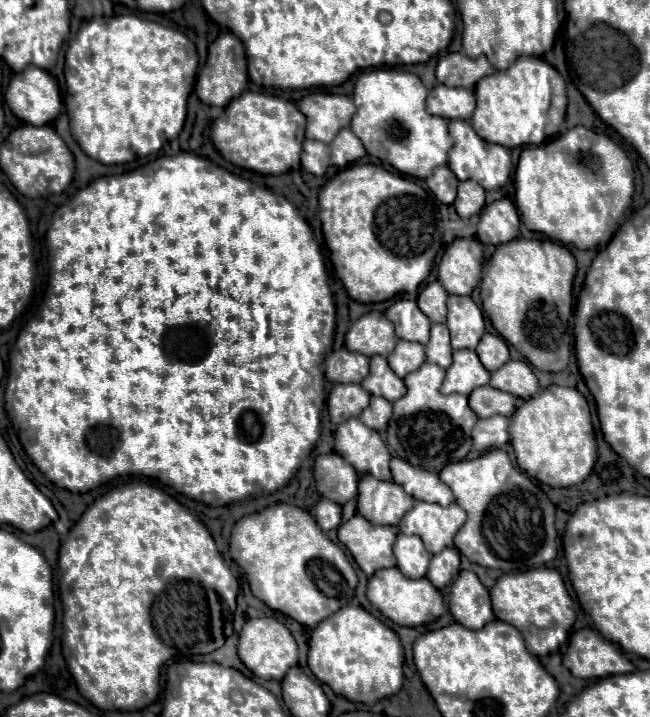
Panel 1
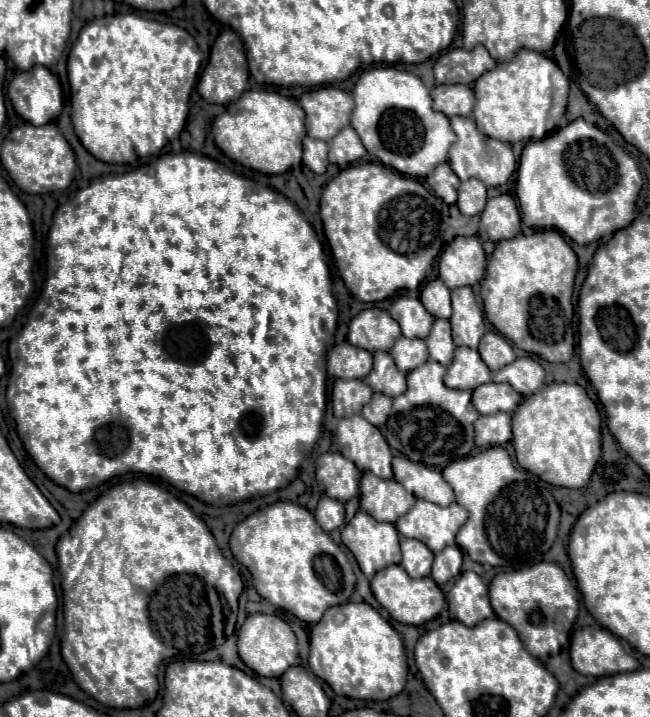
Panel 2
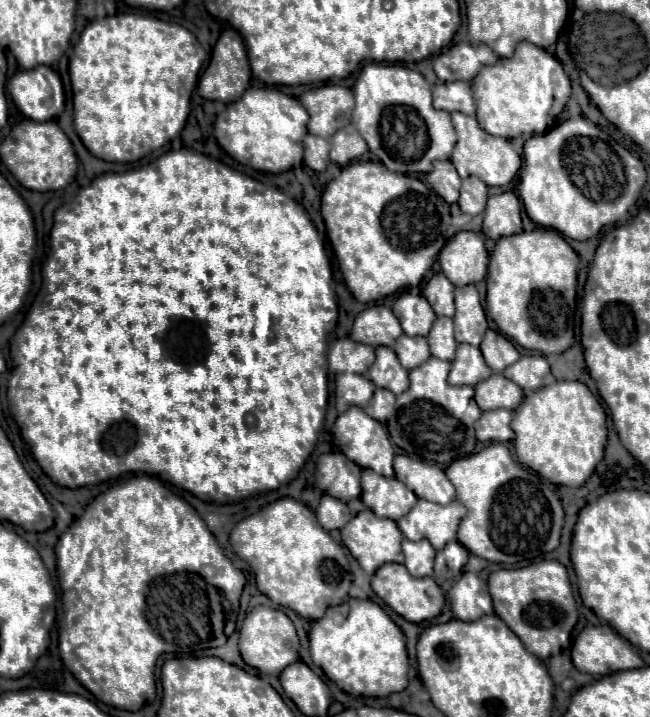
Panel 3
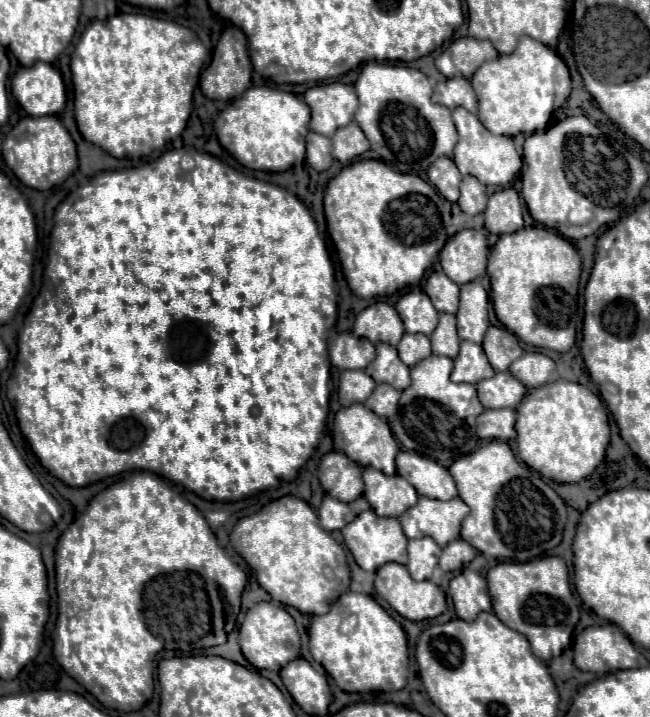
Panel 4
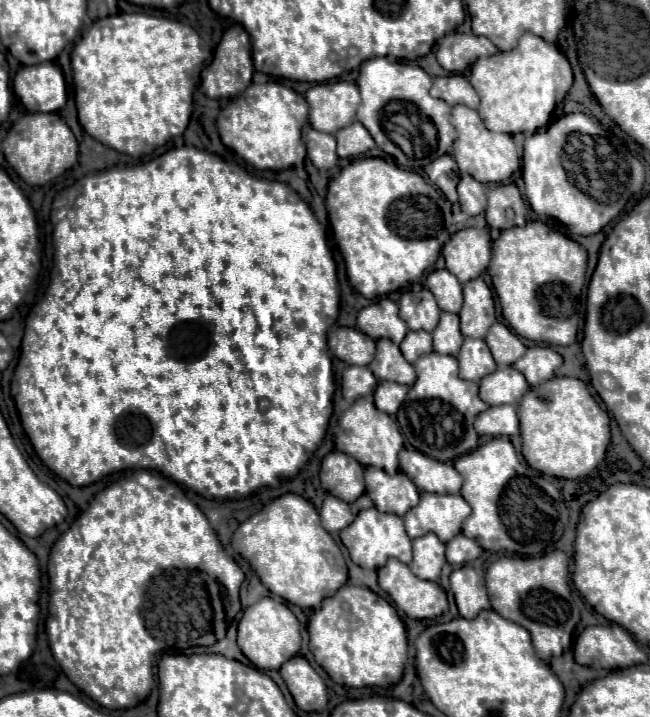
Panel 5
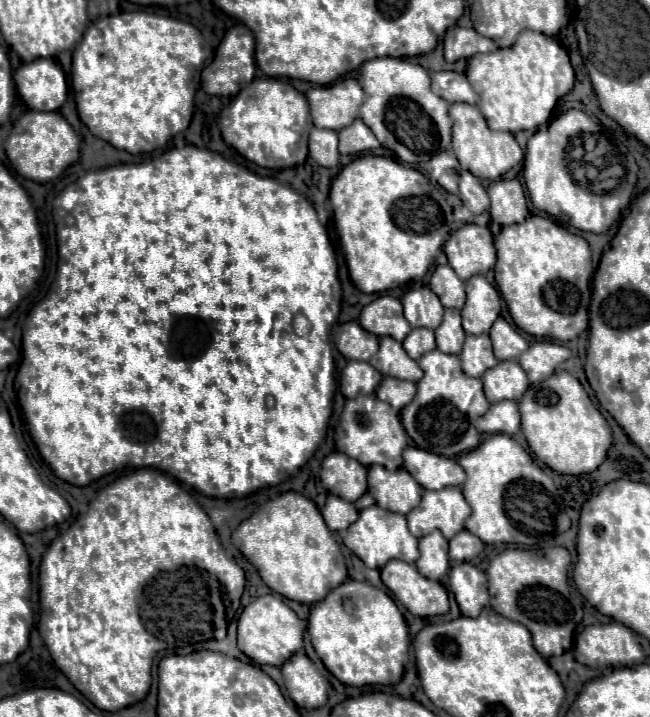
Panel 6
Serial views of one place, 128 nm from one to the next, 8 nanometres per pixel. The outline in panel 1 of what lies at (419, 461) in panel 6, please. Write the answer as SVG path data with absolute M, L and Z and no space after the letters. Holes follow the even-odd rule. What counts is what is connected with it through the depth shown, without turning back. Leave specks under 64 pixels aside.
M392 458L390 470L392 480L400 484L404 492L408 492L412 498L440 506L448 506L454 502L452 490L438 478L438 474L432 474L424 468L416 468L402 458Z

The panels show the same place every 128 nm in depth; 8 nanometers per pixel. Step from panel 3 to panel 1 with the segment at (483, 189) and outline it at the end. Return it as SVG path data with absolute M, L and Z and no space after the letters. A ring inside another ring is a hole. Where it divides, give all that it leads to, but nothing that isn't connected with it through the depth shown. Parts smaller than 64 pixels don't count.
M472 180L460 182L458 196L454 200L454 208L456 208L458 216L462 216L462 218L480 214L480 210L484 208L484 188L480 188L480 184L476 184Z

